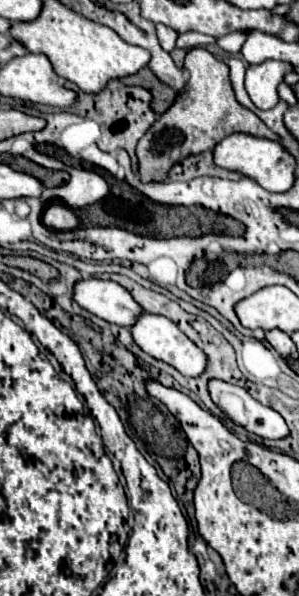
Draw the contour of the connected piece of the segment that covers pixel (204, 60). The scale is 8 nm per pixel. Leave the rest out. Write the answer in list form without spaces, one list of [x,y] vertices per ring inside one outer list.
[[[206,48],[190,50],[186,54],[184,68],[190,72],[188,78],[190,92],[180,94],[176,102],[168,108],[168,112],[164,112],[138,142],[136,154],[140,162],[142,182],[166,180],[168,170],[176,162],[180,162],[188,154],[200,154],[212,150],[216,144],[220,144],[222,138],[234,132],[252,134],[268,140],[280,140],[280,136],[272,132],[266,124],[262,124],[262,120],[254,112],[238,104],[230,84],[230,70],[222,60],[214,58]]]

